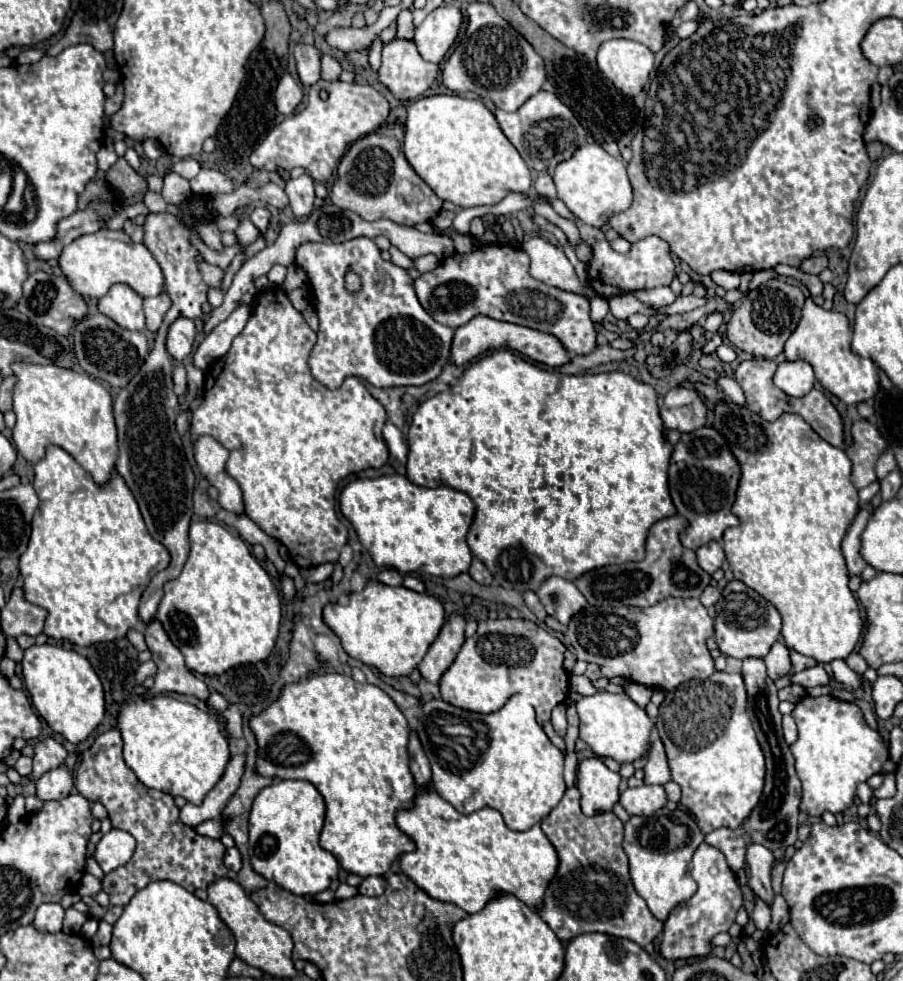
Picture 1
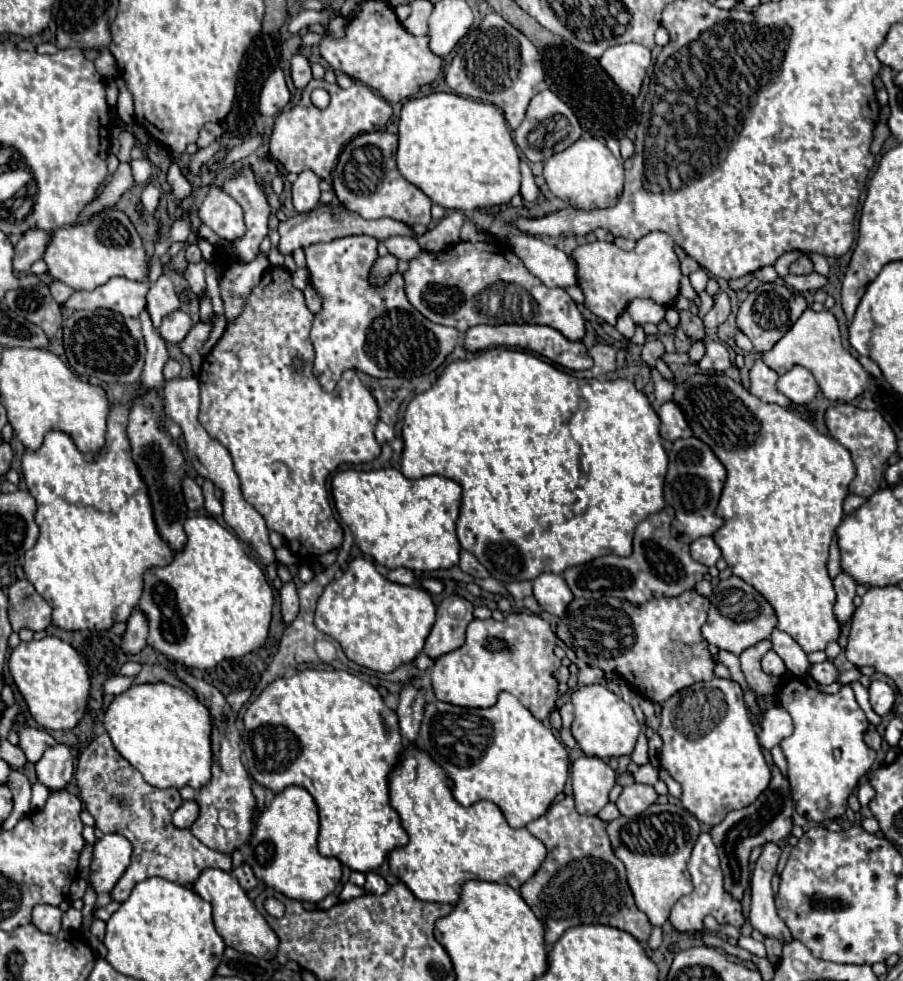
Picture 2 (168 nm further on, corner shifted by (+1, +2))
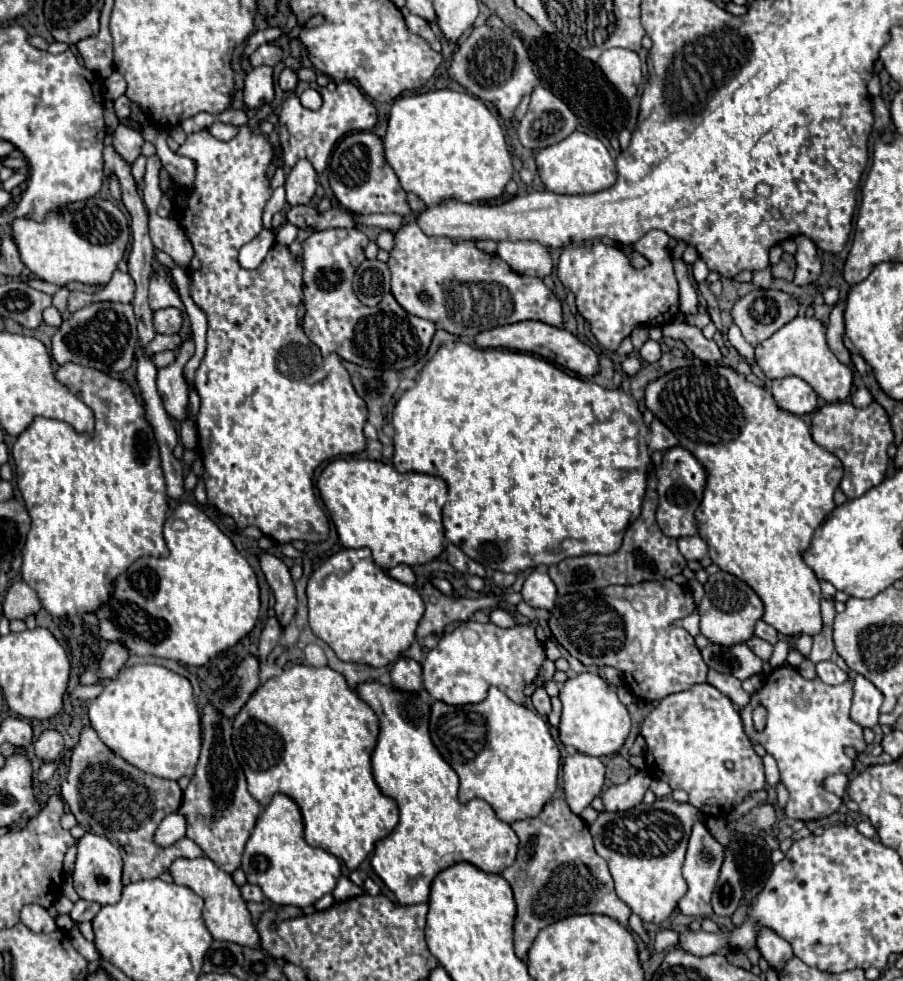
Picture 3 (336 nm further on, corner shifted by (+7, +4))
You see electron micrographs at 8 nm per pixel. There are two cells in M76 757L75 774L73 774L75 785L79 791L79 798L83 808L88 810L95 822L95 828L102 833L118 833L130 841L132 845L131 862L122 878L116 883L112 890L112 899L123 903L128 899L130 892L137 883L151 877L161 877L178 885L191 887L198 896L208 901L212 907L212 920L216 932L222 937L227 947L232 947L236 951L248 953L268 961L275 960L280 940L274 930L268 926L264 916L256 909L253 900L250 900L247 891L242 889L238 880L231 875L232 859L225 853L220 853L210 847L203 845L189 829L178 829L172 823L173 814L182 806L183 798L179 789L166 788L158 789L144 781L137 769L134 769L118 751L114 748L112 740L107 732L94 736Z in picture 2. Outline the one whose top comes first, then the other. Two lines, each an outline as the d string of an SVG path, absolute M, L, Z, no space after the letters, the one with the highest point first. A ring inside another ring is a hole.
M107 732L102 735L94 736L87 745L81 750L76 757L75 774L73 774L75 785L79 791L79 798L83 808L88 810L95 822L95 828L100 829L102 833L118 833L130 841L132 845L131 862L127 867L122 878L116 883L112 890L112 899L123 903L128 899L130 892L137 883L151 877L161 877L172 883L190 887L196 881L204 869L216 868L222 871L231 872L232 859L225 853L220 853L210 847L203 845L189 829L178 829L172 823L173 814L182 806L183 798L179 789L166 788L158 789L144 781L142 775L137 769L134 769L118 751L114 748L112 740Z
M216 868L204 869L190 887L211 904L213 925L227 947L268 961L275 960L280 940L231 872Z

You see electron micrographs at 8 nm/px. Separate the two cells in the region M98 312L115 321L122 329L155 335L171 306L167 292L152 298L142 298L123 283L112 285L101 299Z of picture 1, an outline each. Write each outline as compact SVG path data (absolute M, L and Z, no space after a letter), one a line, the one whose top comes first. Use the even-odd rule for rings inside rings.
M116 283L98 300L98 312L115 321L122 329L146 331L143 298L128 285Z
M167 292L152 298L143 298L143 309L146 318L146 331L155 335L159 326L162 325L163 318L171 306L171 301Z

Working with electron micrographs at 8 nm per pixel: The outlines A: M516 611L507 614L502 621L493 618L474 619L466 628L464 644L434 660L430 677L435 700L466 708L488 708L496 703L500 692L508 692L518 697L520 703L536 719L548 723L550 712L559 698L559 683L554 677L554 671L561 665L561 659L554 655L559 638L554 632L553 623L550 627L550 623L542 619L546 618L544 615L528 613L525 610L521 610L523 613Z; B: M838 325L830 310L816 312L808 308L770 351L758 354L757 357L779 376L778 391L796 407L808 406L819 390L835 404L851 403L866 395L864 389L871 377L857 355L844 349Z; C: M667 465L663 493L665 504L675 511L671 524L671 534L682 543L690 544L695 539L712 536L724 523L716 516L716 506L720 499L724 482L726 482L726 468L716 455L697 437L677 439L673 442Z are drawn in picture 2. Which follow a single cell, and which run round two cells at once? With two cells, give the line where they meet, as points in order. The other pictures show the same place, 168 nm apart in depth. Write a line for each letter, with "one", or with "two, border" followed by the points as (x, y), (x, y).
A: one
B: two, border (779, 376), (792, 366), (800, 365), (813, 376), (819, 389)
C: one

